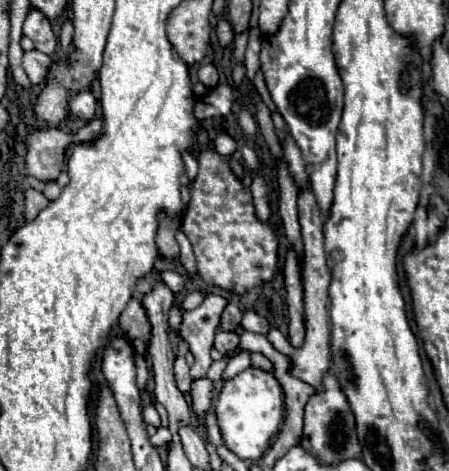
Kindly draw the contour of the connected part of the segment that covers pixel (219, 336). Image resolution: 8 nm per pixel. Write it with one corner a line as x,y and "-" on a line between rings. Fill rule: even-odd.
217,326
217,330
215,330
215,344
213,344
213,346
215,346
221,354
237,348
237,344
239,344
239,336
237,336
235,332
225,332
225,330
221,330
221,328

